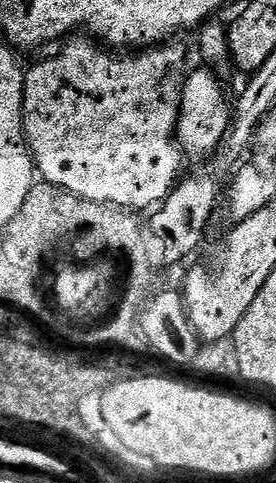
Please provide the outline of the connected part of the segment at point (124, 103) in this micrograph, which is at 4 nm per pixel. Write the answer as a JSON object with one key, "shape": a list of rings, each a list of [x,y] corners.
{"shape":[[[77,38],[66,39],[54,56],[25,72],[23,131],[36,171],[44,183],[87,198],[87,202],[130,210],[152,209],[169,197],[182,175],[183,153],[176,134],[177,119],[181,117],[185,52],[173,44],[177,42],[169,42],[136,54],[114,54],[92,39],[73,39]]]}

